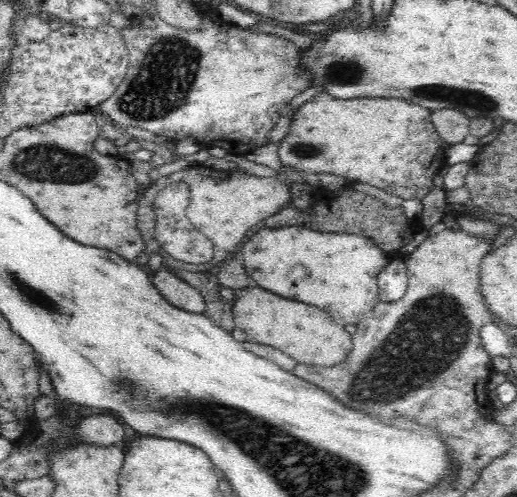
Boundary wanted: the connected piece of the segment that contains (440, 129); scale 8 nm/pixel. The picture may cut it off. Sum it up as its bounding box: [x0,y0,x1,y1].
[431,109,470,143]

